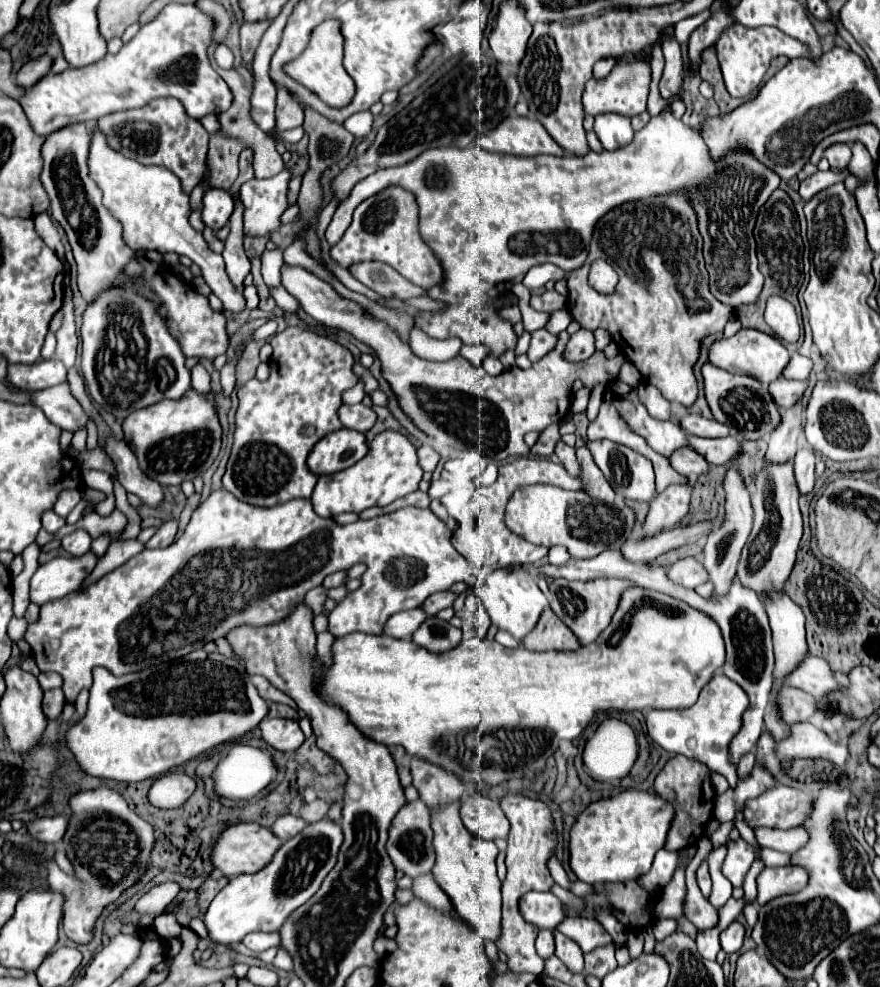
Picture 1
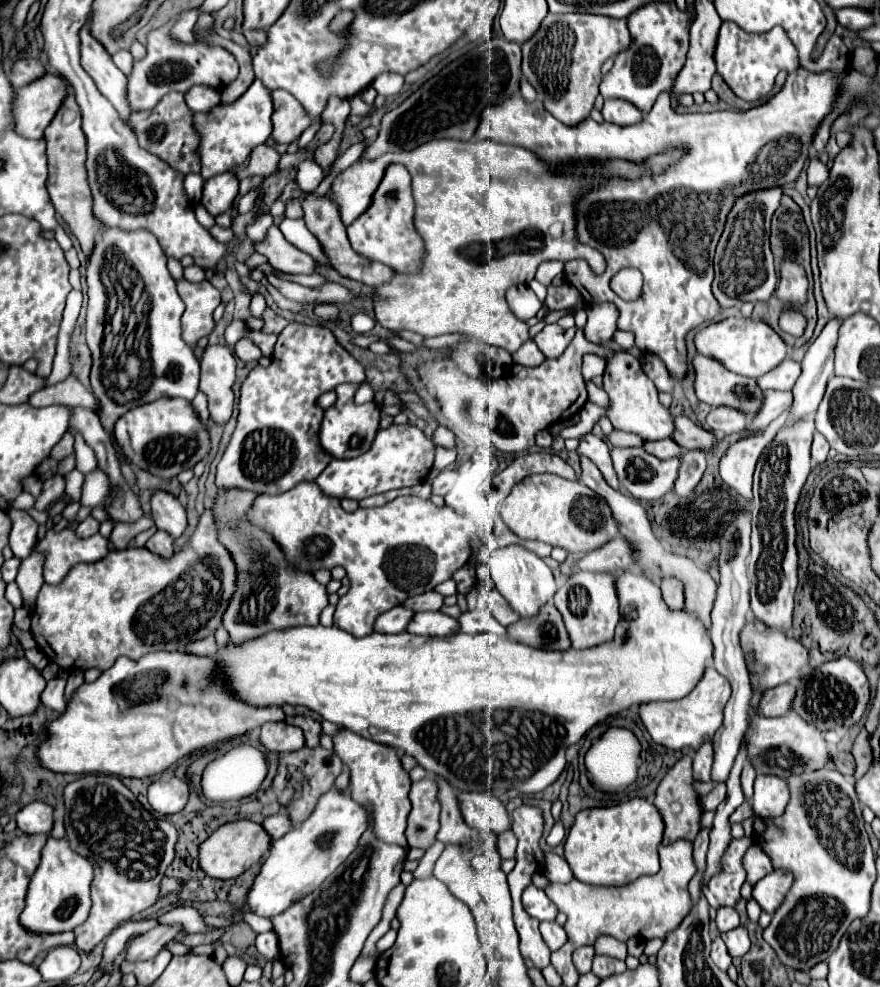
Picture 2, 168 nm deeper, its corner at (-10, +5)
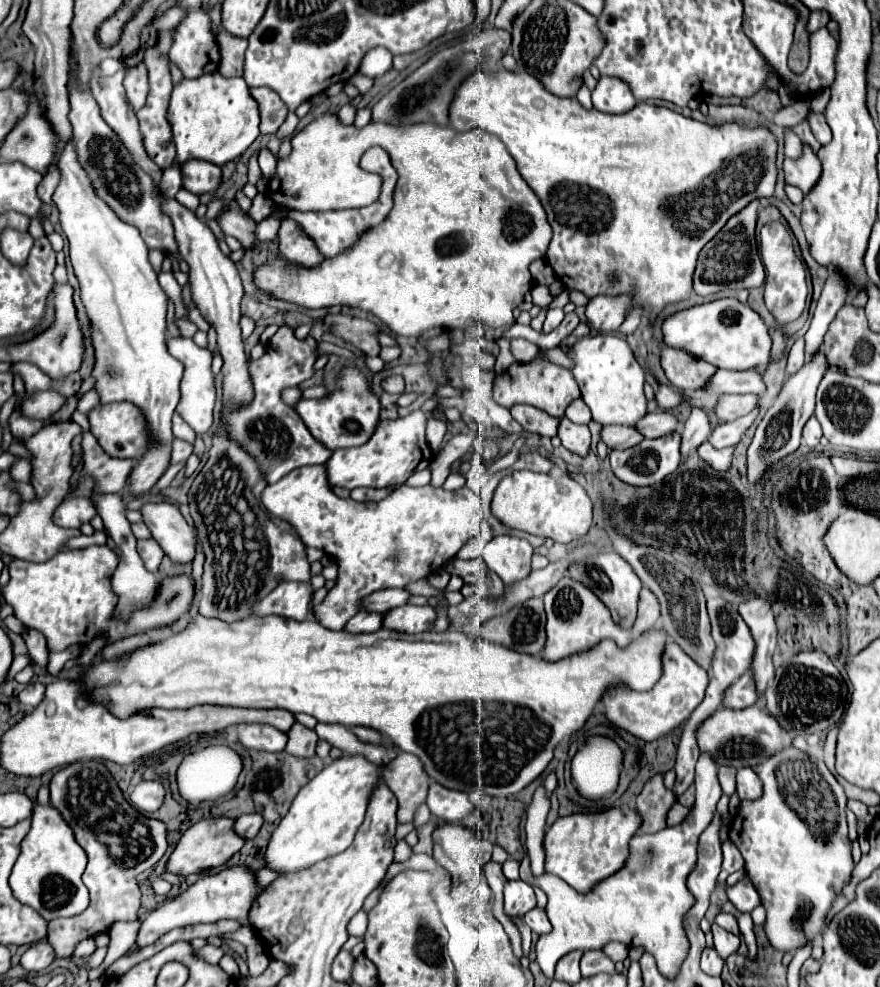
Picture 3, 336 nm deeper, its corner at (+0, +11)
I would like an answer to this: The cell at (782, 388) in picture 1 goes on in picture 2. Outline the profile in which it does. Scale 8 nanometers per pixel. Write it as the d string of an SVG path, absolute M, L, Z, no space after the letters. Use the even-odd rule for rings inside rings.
M777 390L765 392L763 408L761 408L761 412L751 420L749 430L763 430L765 426L771 424L771 420L775 420L777 416L781 416L791 404L793 404L793 392L777 392Z

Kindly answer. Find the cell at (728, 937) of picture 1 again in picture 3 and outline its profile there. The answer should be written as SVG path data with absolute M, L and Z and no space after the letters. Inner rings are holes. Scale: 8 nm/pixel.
M713 924L711 926L711 932L713 932L713 938L715 938L715 950L719 952L719 956L721 958L727 958L729 954L733 954L733 952L737 952L737 948L739 948L739 936L735 936L735 934L731 934L731 932L727 932L727 930L723 930L721 926L717 926L717 924Z

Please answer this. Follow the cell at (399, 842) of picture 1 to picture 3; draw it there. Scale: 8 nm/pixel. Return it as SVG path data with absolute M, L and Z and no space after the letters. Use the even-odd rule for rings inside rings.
M397 756L383 768L381 776L399 800L398 823L411 822L417 806L423 804L427 796L429 776L425 774L423 764L415 756Z

